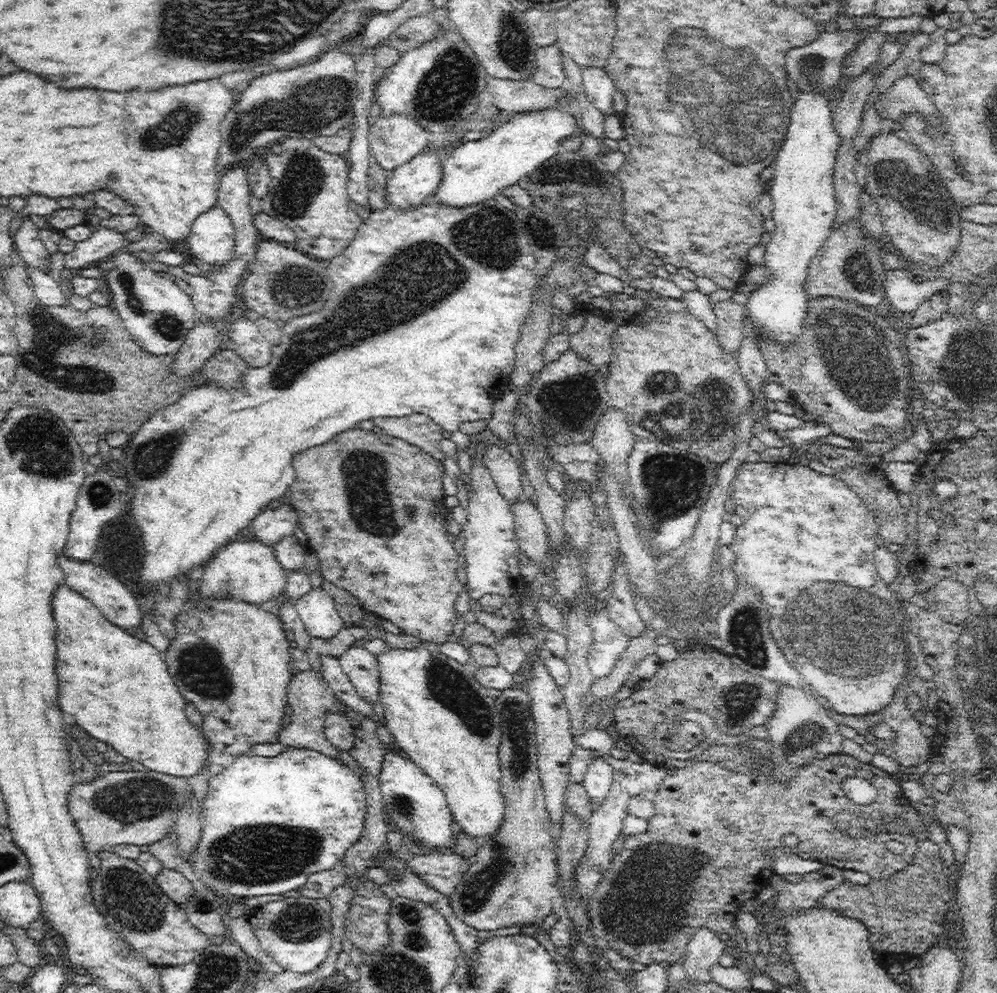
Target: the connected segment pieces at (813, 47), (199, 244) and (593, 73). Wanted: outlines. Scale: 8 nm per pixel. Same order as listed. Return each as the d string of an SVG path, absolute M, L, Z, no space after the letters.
M854 28L854 30L848 30L848 32L822 29L817 40L788 50L785 54L785 67L787 82L791 86L789 90L790 101L794 103L800 91L809 91L812 89L826 91L837 87L838 84L843 84L844 79L840 79L840 65L842 64L842 60L864 38L865 30L862 30L862 28Z
M216 204L196 218L186 242L196 260L211 265L224 264L234 257L234 225L224 209Z
M585 67L581 72L583 78L583 92L588 102L600 110L605 116L614 114L615 104L614 81L608 76L604 68Z

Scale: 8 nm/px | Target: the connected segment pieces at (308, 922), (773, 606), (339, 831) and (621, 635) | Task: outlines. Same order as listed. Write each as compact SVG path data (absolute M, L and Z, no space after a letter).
M299 895L271 901L255 908L248 918L260 946L286 970L312 972L324 963L331 947L331 911L324 911L317 899Z
M746 462L740 466L734 480L731 483L731 493L730 498L733 500L735 504L735 512L734 514L738 515L742 518L743 524L737 527L735 532L734 540L732 541L731 550L736 555L735 560L733 560L732 570L734 571L736 581L738 585L750 585L752 589L758 590L760 593L761 601L766 605L768 614L770 615L769 618L769 629L772 633L773 639L776 641L776 644L783 650L784 656L786 660L793 665L793 667L801 674L803 679L807 681L809 685L812 685L812 688L815 690L816 695L819 696L826 705L830 704L832 709L840 714L853 714L853 715L871 715L872 713L878 712L882 710L884 707L888 706L888 703L891 703L896 689L904 684L908 679L908 675L910 671L908 670L908 659L906 655L909 649L904 644L904 622L906 622L906 618L904 618L904 614L900 612L902 607L902 599L900 598L897 590L893 590L890 588L886 581L880 578L879 572L875 567L875 550L877 549L876 546L876 537L877 532L879 530L878 524L876 523L876 518L874 514L866 507L866 503L854 493L851 489L848 489L848 486L839 479L836 479L835 476L825 476L824 474L819 474L814 470L810 469L809 466L806 464L805 466L798 466L798 464L788 464L788 463L776 463L776 462L756 462L754 464Z
M289 747L280 752L278 756L260 756L254 754L236 755L236 760L225 768L220 774L213 776L209 781L209 789L202 806L202 830L198 848L195 855L189 860L189 867L198 874L204 885L210 890L222 894L234 894L240 897L264 896L264 894L282 894L289 890L297 890L304 886L307 878L315 872L328 870L338 861L342 860L346 851L358 842L365 827L367 815L367 800L363 782L342 761L326 756L322 752L310 748Z
M603 608L589 618L589 625L592 629L593 641L588 652L587 663L592 676L599 679L612 672L617 660L628 648L630 636L626 635L614 621L610 621Z

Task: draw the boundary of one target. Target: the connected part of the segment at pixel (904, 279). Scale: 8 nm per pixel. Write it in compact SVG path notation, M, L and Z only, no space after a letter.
M906 266L900 269L887 270L886 273L886 302L890 314L898 319L907 319L908 314L914 312L927 297L948 287L945 278L934 278L926 283L913 281Z

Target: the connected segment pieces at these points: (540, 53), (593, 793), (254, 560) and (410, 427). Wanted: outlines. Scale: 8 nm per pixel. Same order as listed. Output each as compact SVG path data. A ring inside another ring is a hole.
M556 45L540 46L536 51L536 68L530 79L546 88L564 86L566 76L562 69L562 56L561 49Z
M594 757L588 765L582 784L587 790L592 812L598 810L611 788L615 763L604 757Z
M249 536L244 542L238 539L232 540L224 548L220 548L208 560L201 578L198 596L192 596L192 600L189 600L191 606L203 599L234 599L260 605L268 600L277 599L282 592L285 592L287 571L278 562L273 546L266 546L257 538L251 539Z
M418 412L402 417L380 417L372 421L377 431L405 440L422 448L434 459L444 461L445 455L440 447L440 441L445 437L444 430L428 415Z

